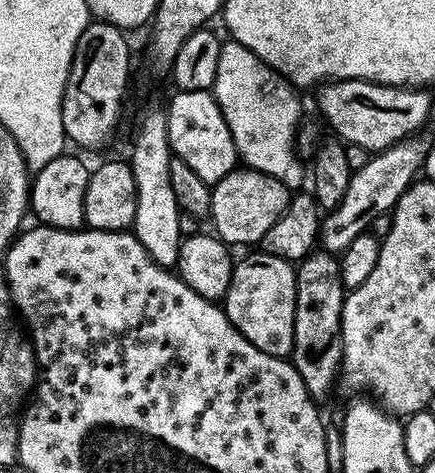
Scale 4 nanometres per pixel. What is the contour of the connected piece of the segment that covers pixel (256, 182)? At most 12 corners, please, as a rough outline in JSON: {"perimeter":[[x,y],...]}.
{"perimeter":[[242,165],[213,184],[223,243],[261,244],[291,188]]}

